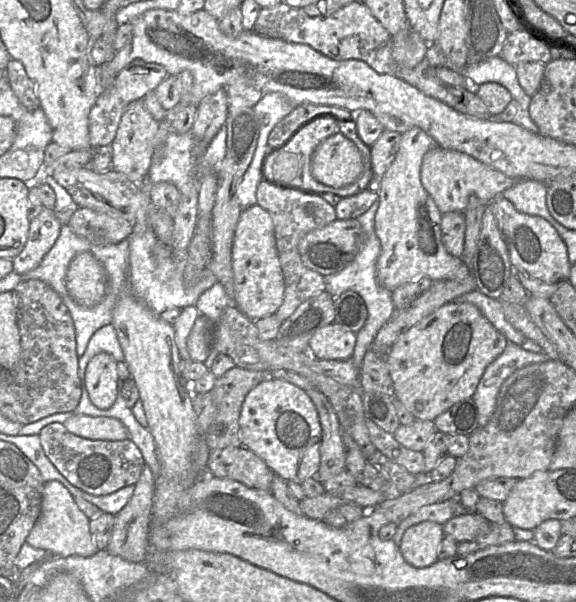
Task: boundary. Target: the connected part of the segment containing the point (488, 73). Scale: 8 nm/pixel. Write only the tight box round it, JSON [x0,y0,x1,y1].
[459,55,539,133]

